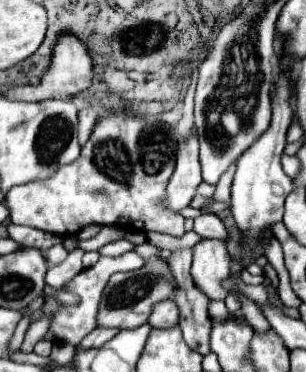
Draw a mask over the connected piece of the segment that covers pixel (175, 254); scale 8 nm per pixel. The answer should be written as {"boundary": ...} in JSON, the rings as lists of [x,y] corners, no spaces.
{"boundary":[[[191,248],[185,250],[173,250],[169,256],[171,270],[177,280],[175,290],[175,302],[181,310],[181,330],[183,338],[189,348],[193,348],[199,354],[209,354],[209,334],[211,334],[211,318],[207,314],[209,300],[195,288],[189,268],[191,268]]]}

